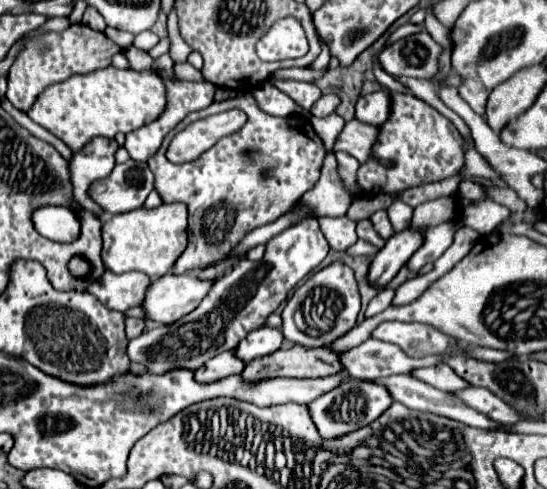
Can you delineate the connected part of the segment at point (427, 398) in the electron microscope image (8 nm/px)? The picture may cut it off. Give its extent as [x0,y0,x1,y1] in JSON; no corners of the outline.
[371,374,501,430]

